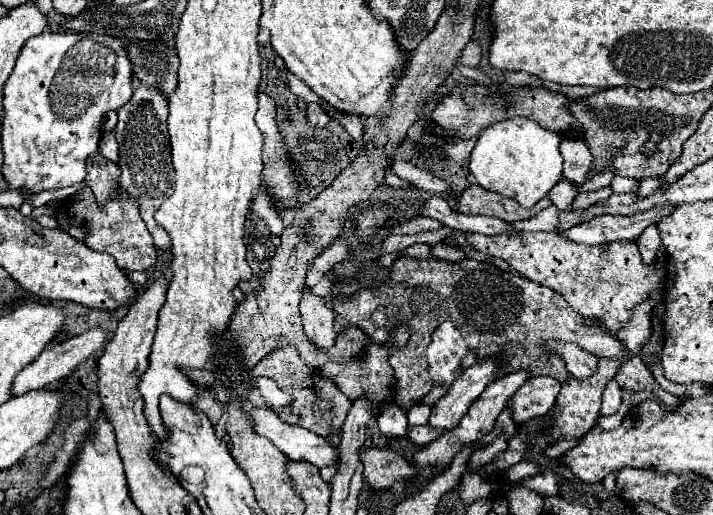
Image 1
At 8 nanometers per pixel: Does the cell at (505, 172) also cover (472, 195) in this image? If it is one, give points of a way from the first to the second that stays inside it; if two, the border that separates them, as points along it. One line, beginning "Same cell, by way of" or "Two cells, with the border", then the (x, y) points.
Two cells, with the border (475, 182), (485, 190), (516, 200), (525, 208), (532, 208), (539, 200), (548, 196)

